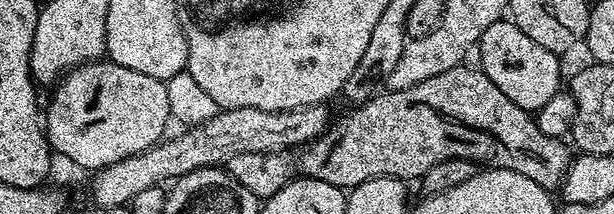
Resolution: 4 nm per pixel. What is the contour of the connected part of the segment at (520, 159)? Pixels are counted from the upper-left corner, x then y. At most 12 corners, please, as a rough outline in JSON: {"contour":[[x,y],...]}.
{"contour":[[478,67],[352,107],[298,153],[350,190],[461,158],[558,189],[573,159]]}

